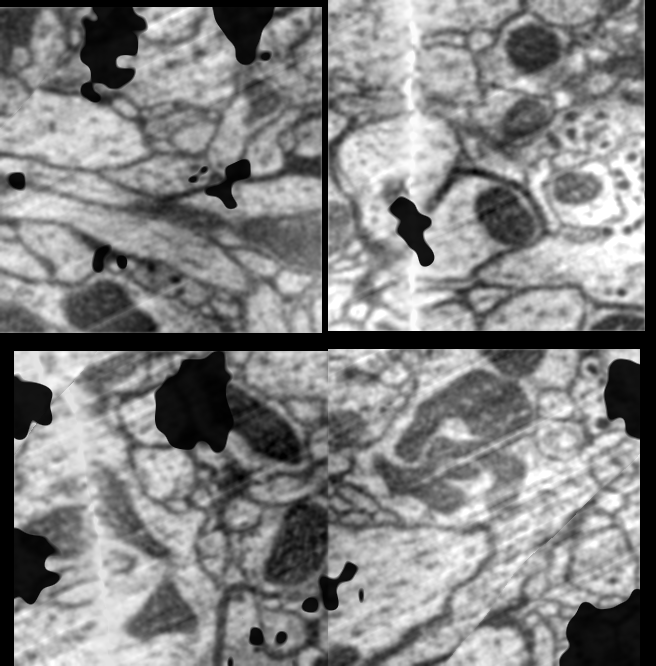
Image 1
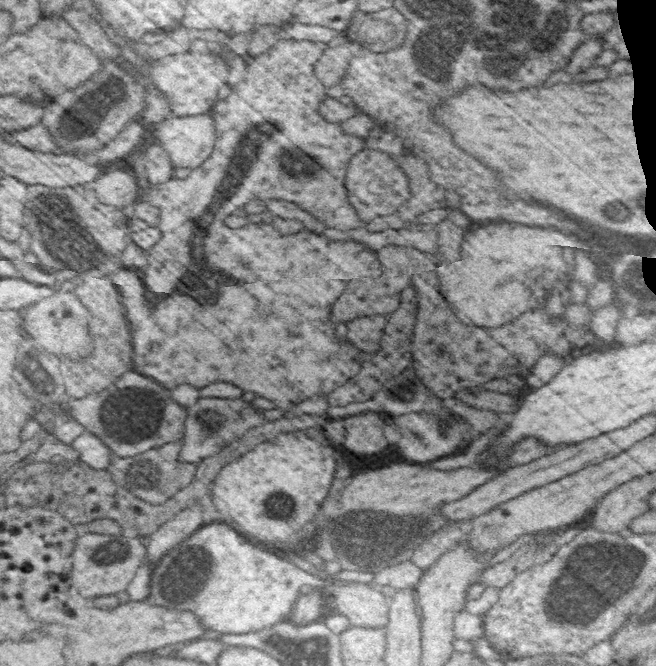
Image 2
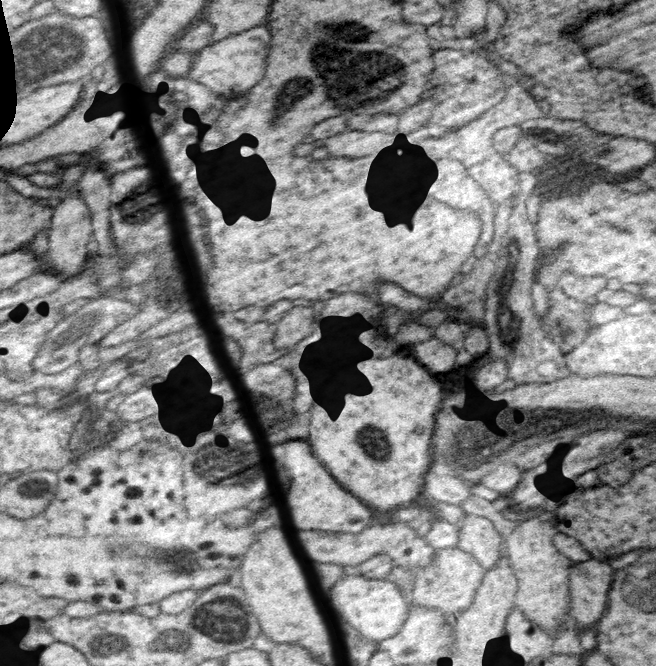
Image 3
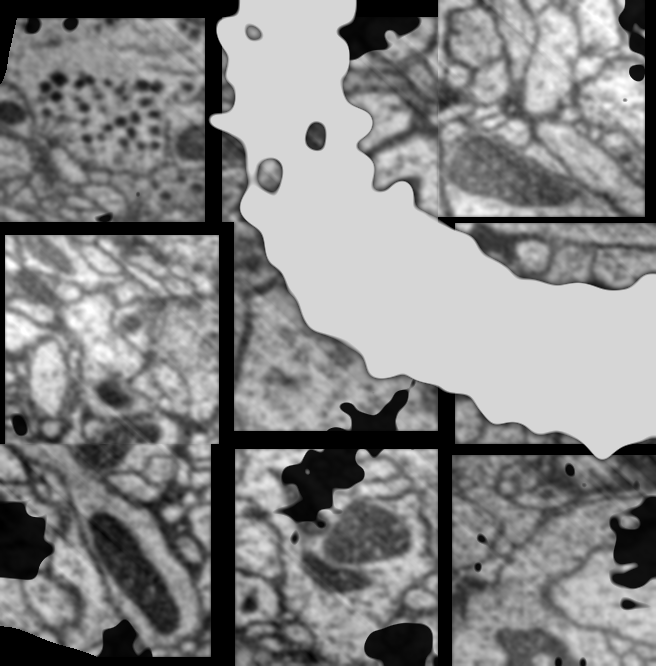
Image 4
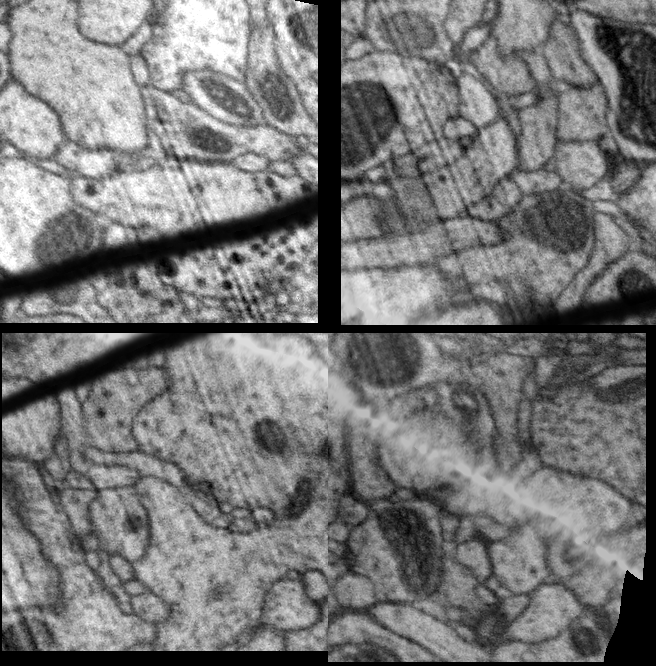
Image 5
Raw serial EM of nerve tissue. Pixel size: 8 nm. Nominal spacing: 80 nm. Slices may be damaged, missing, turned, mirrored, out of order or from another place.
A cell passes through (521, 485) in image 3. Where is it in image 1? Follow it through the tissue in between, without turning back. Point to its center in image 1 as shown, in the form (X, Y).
(150, 239)

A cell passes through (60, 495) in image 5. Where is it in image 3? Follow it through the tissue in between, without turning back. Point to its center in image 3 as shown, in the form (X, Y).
(476, 151)

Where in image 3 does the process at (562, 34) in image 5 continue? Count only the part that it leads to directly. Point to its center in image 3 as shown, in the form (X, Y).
(524, 642)

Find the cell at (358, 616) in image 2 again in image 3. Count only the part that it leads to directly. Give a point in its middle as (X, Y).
(479, 538)

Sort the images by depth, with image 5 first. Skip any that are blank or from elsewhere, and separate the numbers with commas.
5, 2, 1, 4, 3

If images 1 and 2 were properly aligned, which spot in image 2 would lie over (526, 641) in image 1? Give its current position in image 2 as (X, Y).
(471, 250)

